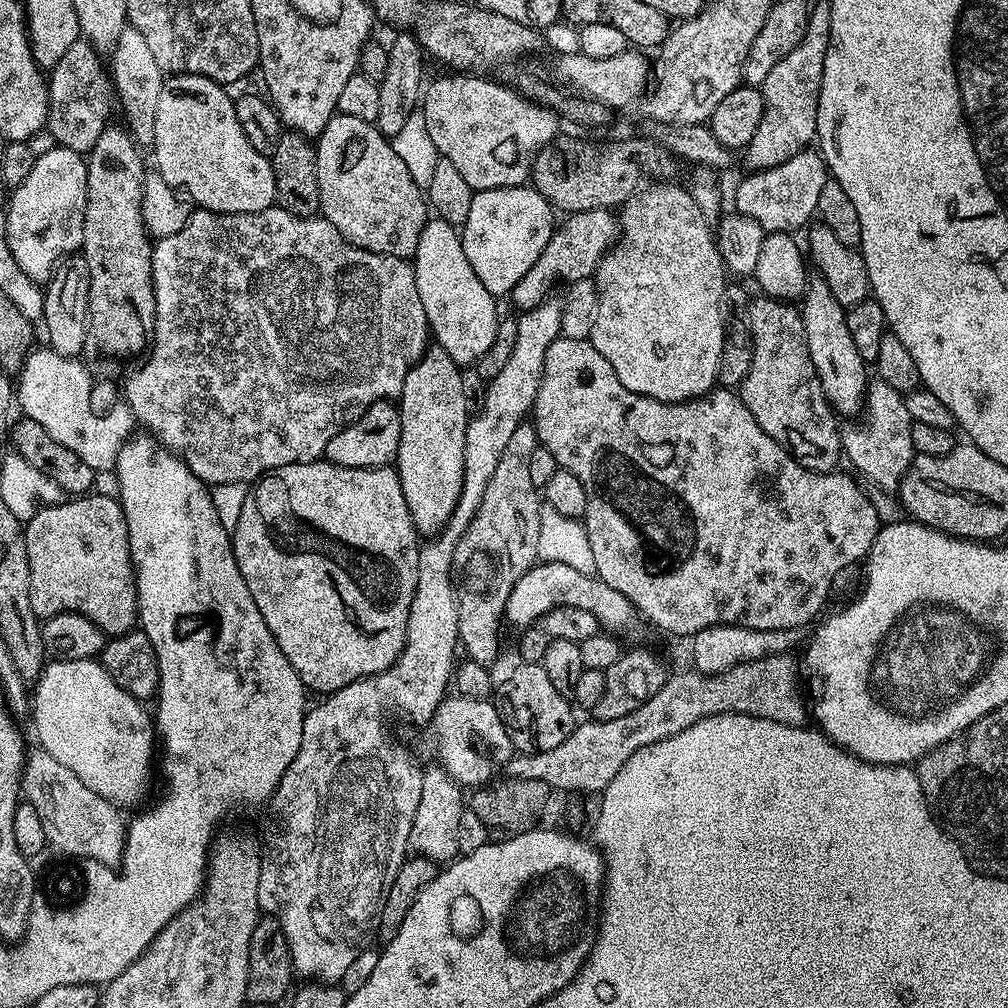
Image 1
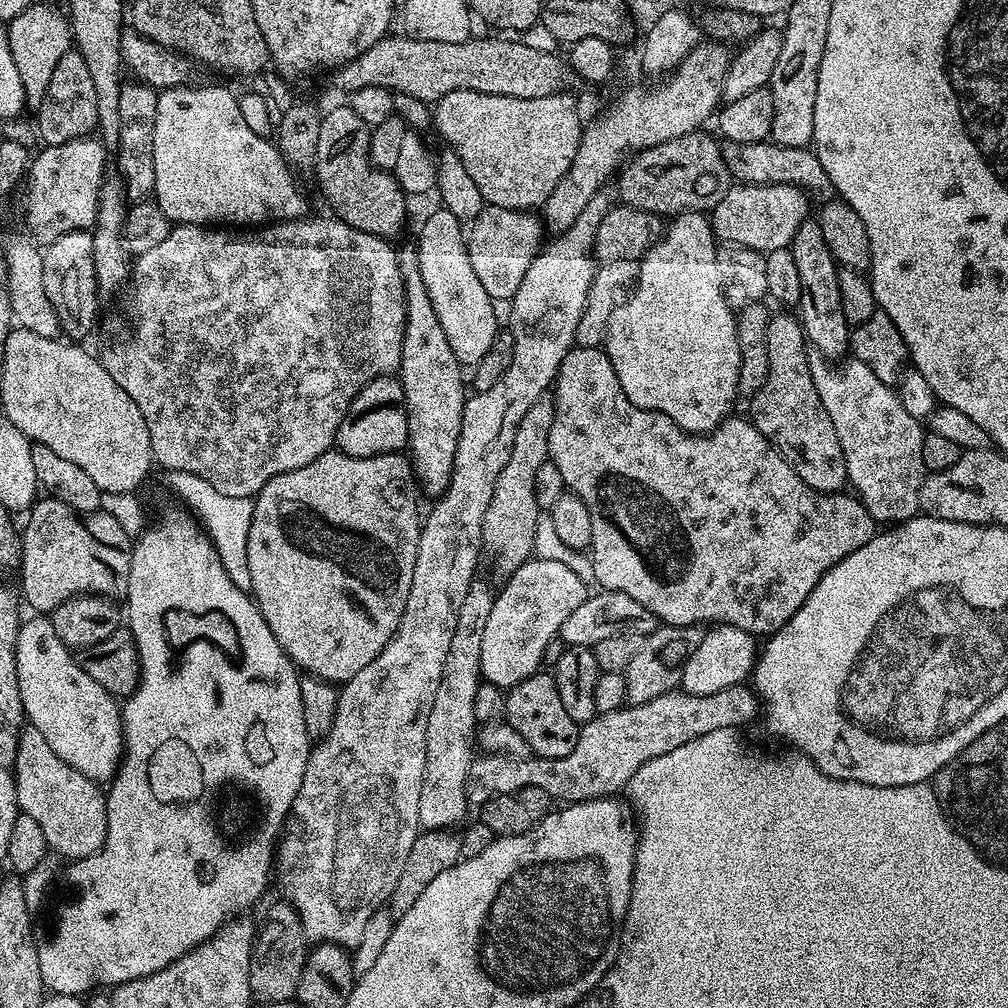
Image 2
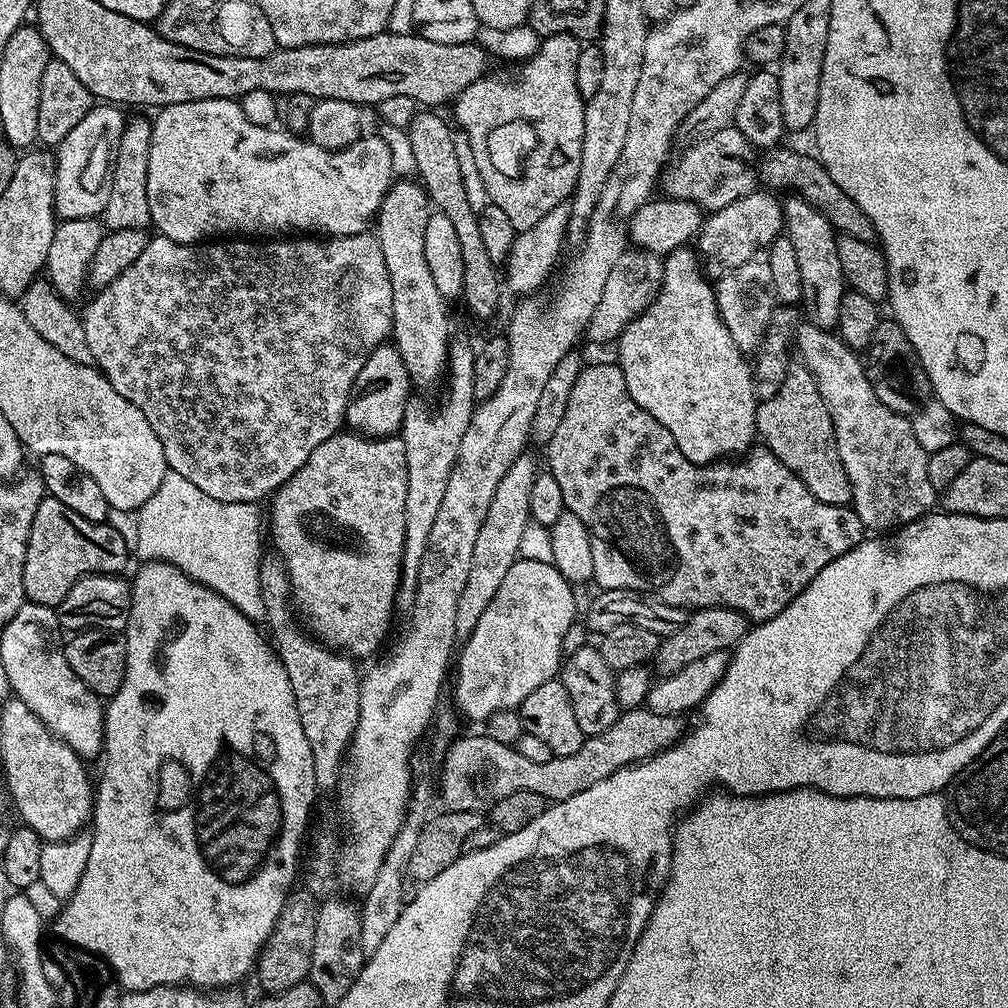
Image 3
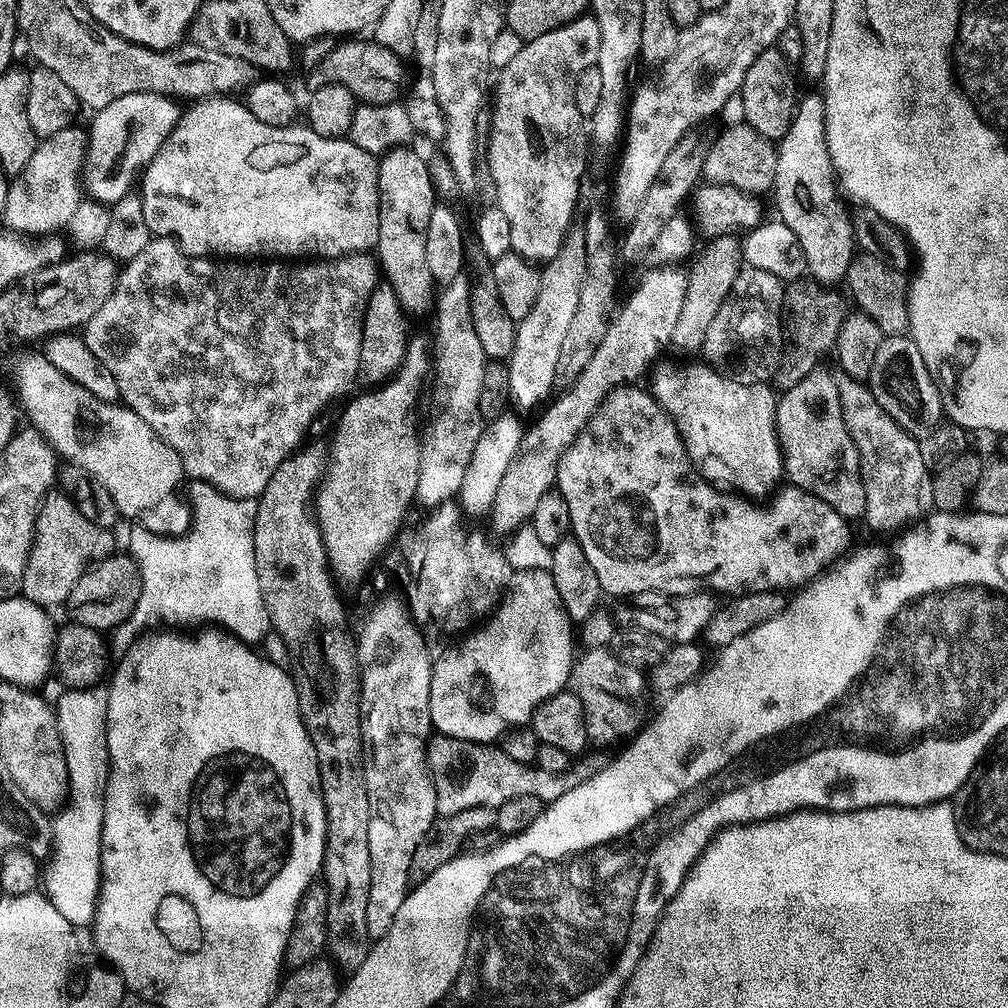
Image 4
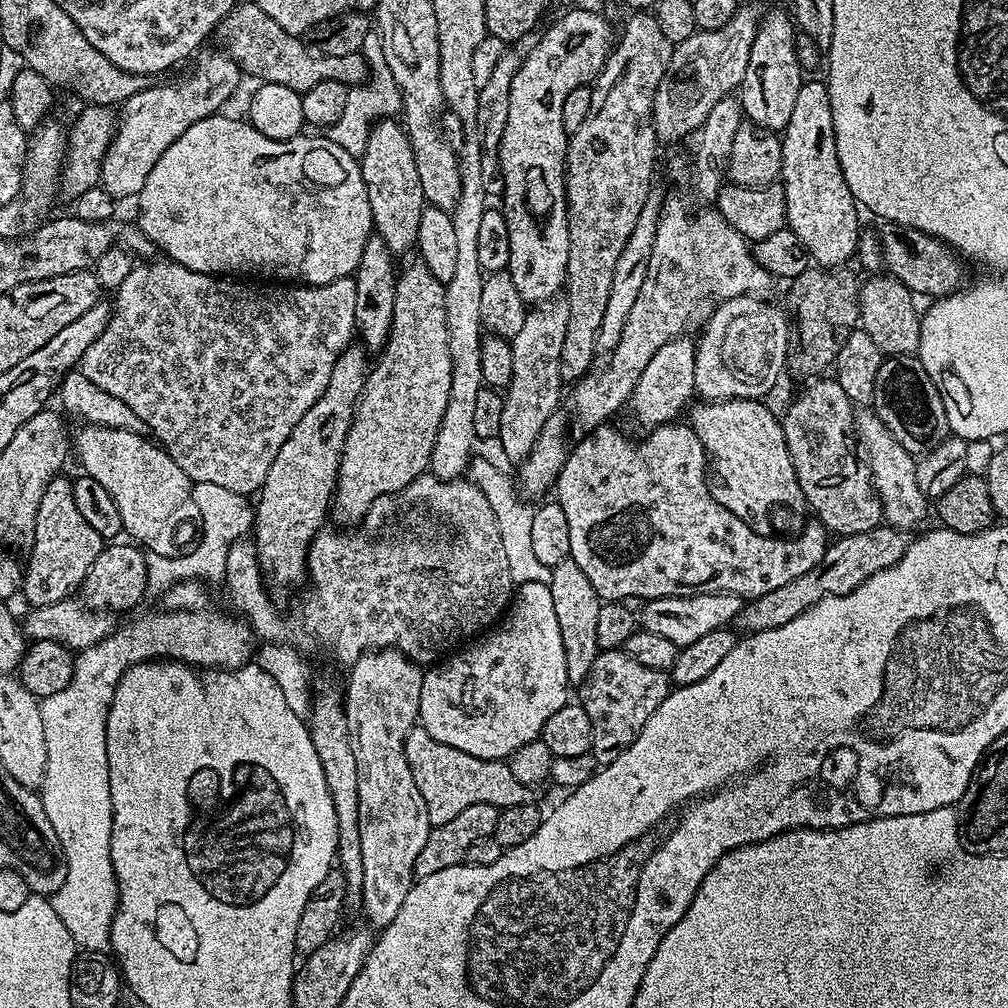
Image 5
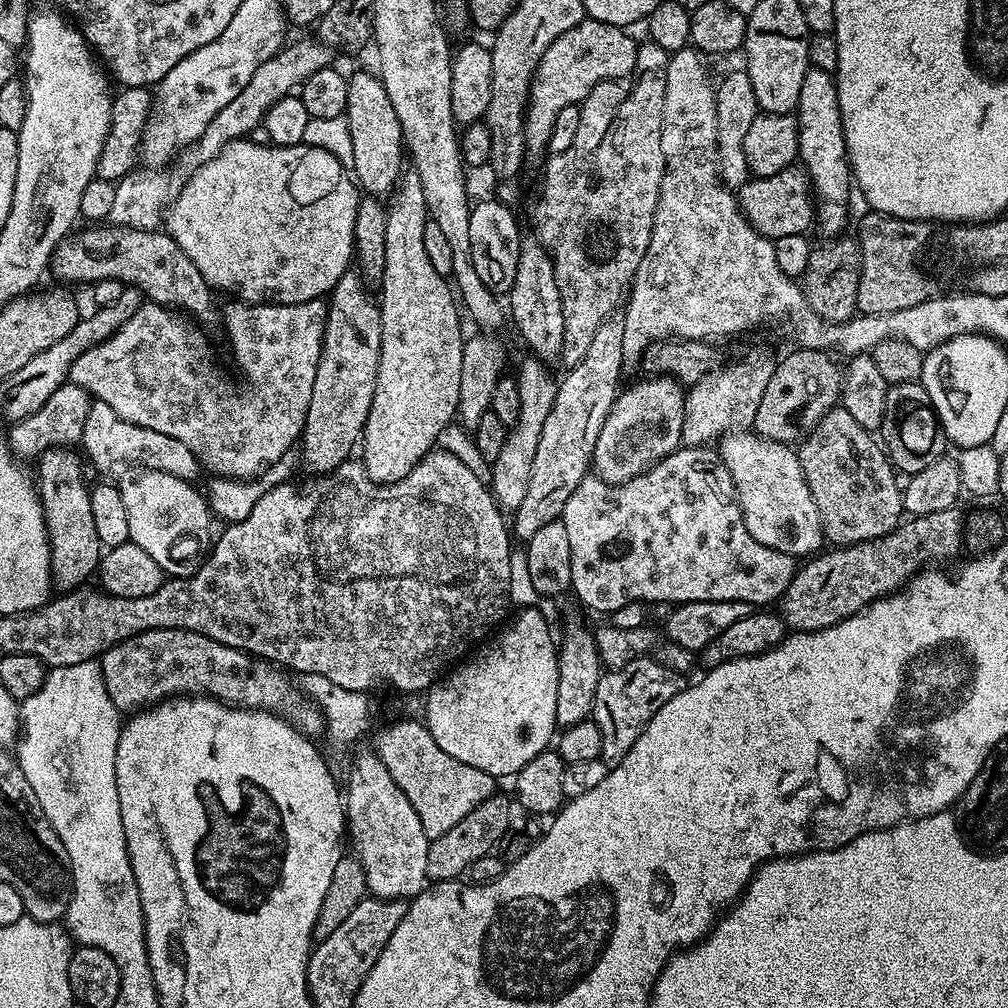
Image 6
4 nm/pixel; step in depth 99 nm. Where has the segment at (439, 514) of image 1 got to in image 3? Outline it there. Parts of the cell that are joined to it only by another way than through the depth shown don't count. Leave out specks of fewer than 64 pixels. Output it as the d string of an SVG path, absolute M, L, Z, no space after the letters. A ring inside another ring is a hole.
M400 178L385 194L374 221L374 235L382 246L382 258L386 261L390 290L394 294L390 340L396 345L398 354L402 354L402 362L406 362L406 370L417 389L441 383L448 366L450 343L450 304L438 290L426 262L425 233L429 213L430 201L423 185L412 178Z

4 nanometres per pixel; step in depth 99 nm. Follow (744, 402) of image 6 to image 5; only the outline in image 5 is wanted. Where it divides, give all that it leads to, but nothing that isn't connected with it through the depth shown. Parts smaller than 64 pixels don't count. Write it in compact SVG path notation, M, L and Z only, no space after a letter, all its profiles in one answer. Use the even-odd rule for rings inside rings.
M739 296L717 305L707 317L708 325L698 336L694 382L696 392L705 401L760 400L786 372L790 326L783 318L755 296Z

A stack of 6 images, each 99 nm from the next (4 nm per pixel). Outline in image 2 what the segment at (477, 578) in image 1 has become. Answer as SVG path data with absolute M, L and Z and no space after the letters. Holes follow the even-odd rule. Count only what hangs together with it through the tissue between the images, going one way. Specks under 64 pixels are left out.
M545 394L538 398L538 402L534 402L534 406L530 406L530 410L526 410L522 422L518 422L518 431L514 433L510 458L506 458L502 474L498 474L490 506L486 506L486 518L482 522L482 544L487 551L489 548L496 555L496 568L504 578L511 576L518 566L525 564L533 555L534 534L542 514L538 502L534 502L534 474L538 474L538 469L550 460L550 426L554 426L555 409L555 399Z

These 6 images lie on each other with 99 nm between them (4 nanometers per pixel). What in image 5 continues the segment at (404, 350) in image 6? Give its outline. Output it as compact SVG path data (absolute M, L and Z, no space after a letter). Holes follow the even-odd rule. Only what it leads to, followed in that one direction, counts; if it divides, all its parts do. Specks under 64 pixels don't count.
M419 258L413 259L413 264L408 264L399 269L396 278L396 293L394 294L394 318L390 326L388 340L384 343L384 351L379 353L380 360L371 365L368 379L364 381L364 389L360 395L360 401L356 404L356 413L350 426L350 434L346 434L346 446L342 450L340 459L340 476L336 480L334 493L334 512L344 520L359 522L363 520L368 508L379 496L390 496L400 492L410 482L417 480L419 476L429 471L432 463L432 451L434 450L434 438L438 438L438 426L442 426L442 416L446 414L446 402L450 402L450 378L452 377L452 363L450 362L450 338L446 334L446 294L444 293L445 283L439 281L424 265Z

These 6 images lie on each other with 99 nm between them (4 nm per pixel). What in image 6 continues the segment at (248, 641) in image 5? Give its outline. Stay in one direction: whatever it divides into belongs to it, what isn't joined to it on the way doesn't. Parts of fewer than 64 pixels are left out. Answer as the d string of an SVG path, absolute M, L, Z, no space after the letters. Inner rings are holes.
M90 660L78 662L74 666L51 669L39 690L20 704L20 731L14 752L22 774L26 774L26 782L30 782L34 794L38 794L38 802L56 832L64 832L60 824L64 824L64 816L68 816L68 812L96 820L96 808L100 808L100 812L112 820L112 812L120 808L114 758L121 727L122 713L114 706L106 690L100 665Z

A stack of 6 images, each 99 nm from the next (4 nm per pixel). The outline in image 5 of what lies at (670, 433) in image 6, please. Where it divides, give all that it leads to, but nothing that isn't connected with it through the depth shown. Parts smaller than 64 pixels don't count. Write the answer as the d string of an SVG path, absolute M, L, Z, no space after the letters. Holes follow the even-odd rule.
M681 334L671 340L650 362L646 362L646 370L642 370L642 378L638 378L638 386L634 386L630 409L636 415L640 424L645 424L645 429L659 428L661 424L670 424L677 419L676 416L684 407L689 407L688 399L696 392L694 382L694 362L696 361L697 341Z

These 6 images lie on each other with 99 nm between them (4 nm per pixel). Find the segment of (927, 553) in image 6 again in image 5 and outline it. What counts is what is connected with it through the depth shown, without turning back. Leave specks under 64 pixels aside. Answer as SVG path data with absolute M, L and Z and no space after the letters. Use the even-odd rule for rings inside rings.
M889 526L833 539L822 562L818 562L814 570L806 570L802 578L794 578L794 582L786 582L786 586L778 586L778 590L770 590L770 594L757 596L751 602L745 603L736 615L735 631L751 634L762 630L778 630L778 626L786 626L786 622L798 618L798 614L802 614L822 598L850 594L862 582L866 582L866 578L878 574L878 570L894 566L908 549L909 543L910 536L907 531Z

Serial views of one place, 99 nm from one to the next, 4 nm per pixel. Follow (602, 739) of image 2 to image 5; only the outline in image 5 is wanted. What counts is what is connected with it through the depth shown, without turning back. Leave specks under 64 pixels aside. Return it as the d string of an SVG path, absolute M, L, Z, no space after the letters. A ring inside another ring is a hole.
M419 726L410 730L404 743L404 753L414 774L414 782L418 782L422 802L426 802L429 825L450 822L450 818L462 814L466 806L475 804L492 804L501 809L533 803L533 789L520 784L518 778L510 774L507 762L474 758L474 754L466 754L466 750L454 750L454 746L446 746L446 742L430 738L428 731Z

